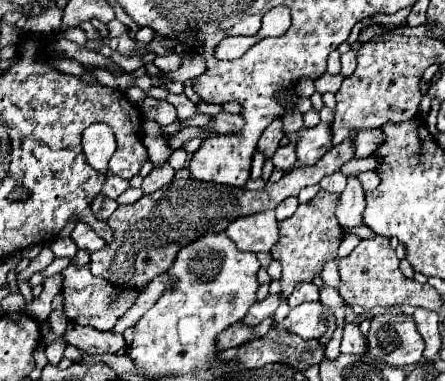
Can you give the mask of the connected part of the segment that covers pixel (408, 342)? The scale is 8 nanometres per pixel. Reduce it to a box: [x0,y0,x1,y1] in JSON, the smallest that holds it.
[369,307,425,365]

